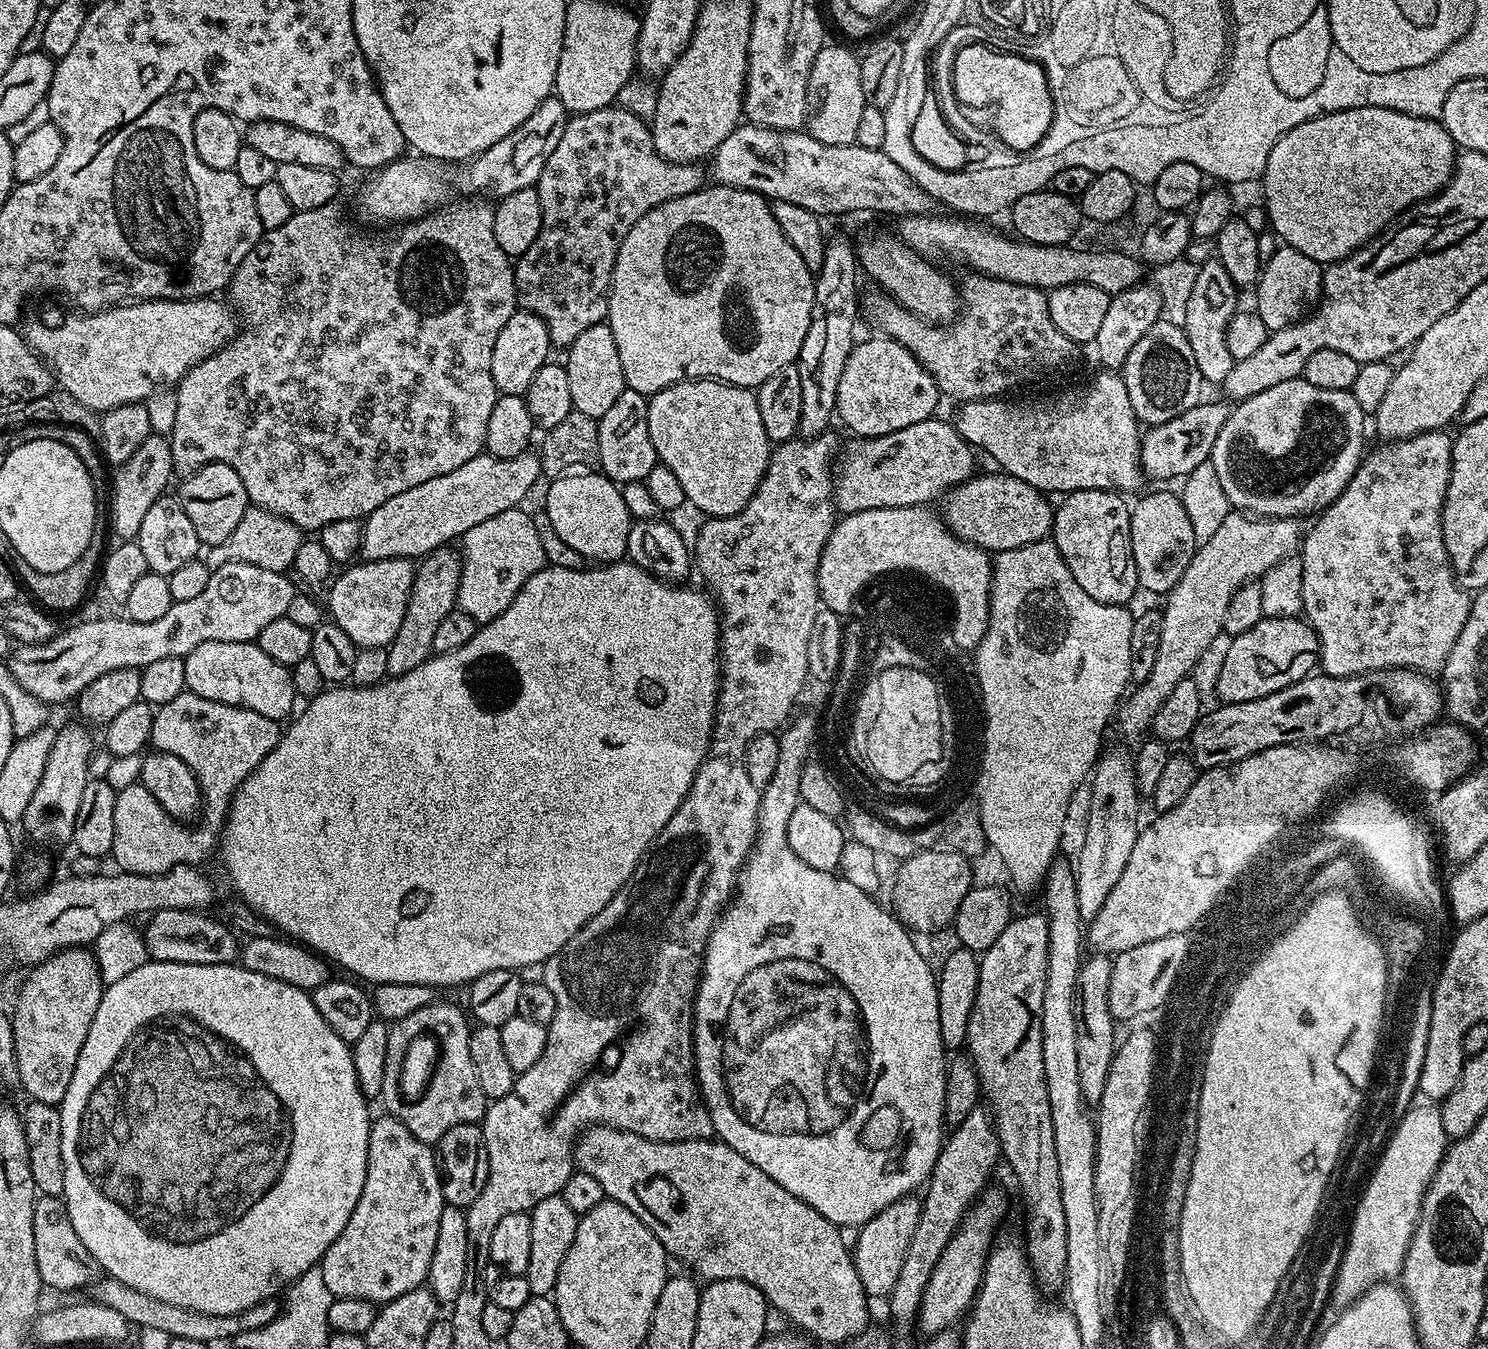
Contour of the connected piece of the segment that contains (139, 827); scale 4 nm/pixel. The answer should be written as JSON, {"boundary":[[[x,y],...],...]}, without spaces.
{"boundary":[[[187,690],[178,694],[178,698],[173,698],[171,702],[159,705],[152,717],[151,747],[157,752],[174,754],[182,758],[186,766],[190,766],[200,787],[203,819],[199,821],[200,829],[197,832],[191,832],[193,830],[191,827],[181,824],[179,820],[166,814],[166,810],[158,806],[154,794],[150,794],[150,790],[146,790],[143,784],[133,782],[126,785],[124,789],[121,787],[116,793],[114,802],[114,846],[110,853],[111,859],[116,859],[115,867],[119,871],[130,874],[154,876],[169,872],[171,868],[179,864],[203,865],[203,860],[211,852],[213,855],[217,851],[218,837],[225,820],[228,819],[228,807],[232,805],[233,796],[242,786],[242,782],[246,782],[246,778],[260,765],[262,758],[266,758],[266,754],[270,754],[274,746],[278,746],[281,735],[282,724],[279,720],[271,720],[262,714],[254,714],[254,710],[249,708],[214,702],[210,698],[202,698]]]}

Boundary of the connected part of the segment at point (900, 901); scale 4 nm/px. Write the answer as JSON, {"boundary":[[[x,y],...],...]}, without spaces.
{"boundary":[[[943,847],[929,848],[903,861],[890,901],[896,919],[916,934],[947,929],[955,921],[962,898],[973,888],[971,868],[969,857]]]}

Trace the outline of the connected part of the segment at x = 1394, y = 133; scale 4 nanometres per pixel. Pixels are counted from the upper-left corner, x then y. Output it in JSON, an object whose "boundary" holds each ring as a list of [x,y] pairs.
{"boundary":[[[1362,106],[1361,108],[1347,108],[1337,112],[1328,112],[1324,116],[1314,118],[1310,122],[1302,122],[1302,126],[1294,126],[1270,150],[1270,158],[1266,162],[1266,170],[1262,177],[1264,184],[1264,197],[1262,203],[1268,209],[1268,222],[1271,231],[1287,247],[1302,250],[1310,258],[1314,258],[1321,266],[1333,264],[1335,260],[1345,260],[1352,252],[1357,252],[1364,243],[1372,240],[1379,234],[1387,224],[1391,224],[1399,213],[1405,212],[1413,204],[1436,195],[1440,189],[1448,185],[1448,180],[1452,177],[1452,170],[1456,166],[1458,149],[1455,142],[1450,138],[1450,134],[1444,129],[1444,125],[1439,120],[1430,118],[1418,118],[1410,114],[1402,114],[1393,108],[1379,108],[1378,106]]]}

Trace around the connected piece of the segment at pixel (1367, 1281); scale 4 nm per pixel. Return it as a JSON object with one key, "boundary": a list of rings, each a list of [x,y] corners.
{"boundary":[[[1420,1102],[1412,1106],[1407,1113],[1395,1121],[1396,1129],[1368,1180],[1368,1185],[1359,1193],[1354,1204],[1354,1211],[1350,1216],[1350,1227],[1347,1230],[1347,1244],[1344,1247],[1344,1255],[1337,1268],[1336,1279],[1331,1288],[1330,1304],[1336,1310],[1349,1308],[1356,1300],[1369,1292],[1375,1284],[1383,1284],[1399,1277],[1404,1269],[1404,1259],[1408,1253],[1408,1247],[1412,1241],[1412,1235],[1416,1229],[1416,1223],[1420,1221],[1420,1207],[1424,1201],[1424,1195],[1428,1189],[1428,1183],[1434,1178],[1438,1166],[1442,1162],[1450,1143],[1446,1130],[1442,1130],[1442,1118],[1439,1107],[1428,1102]]]}

